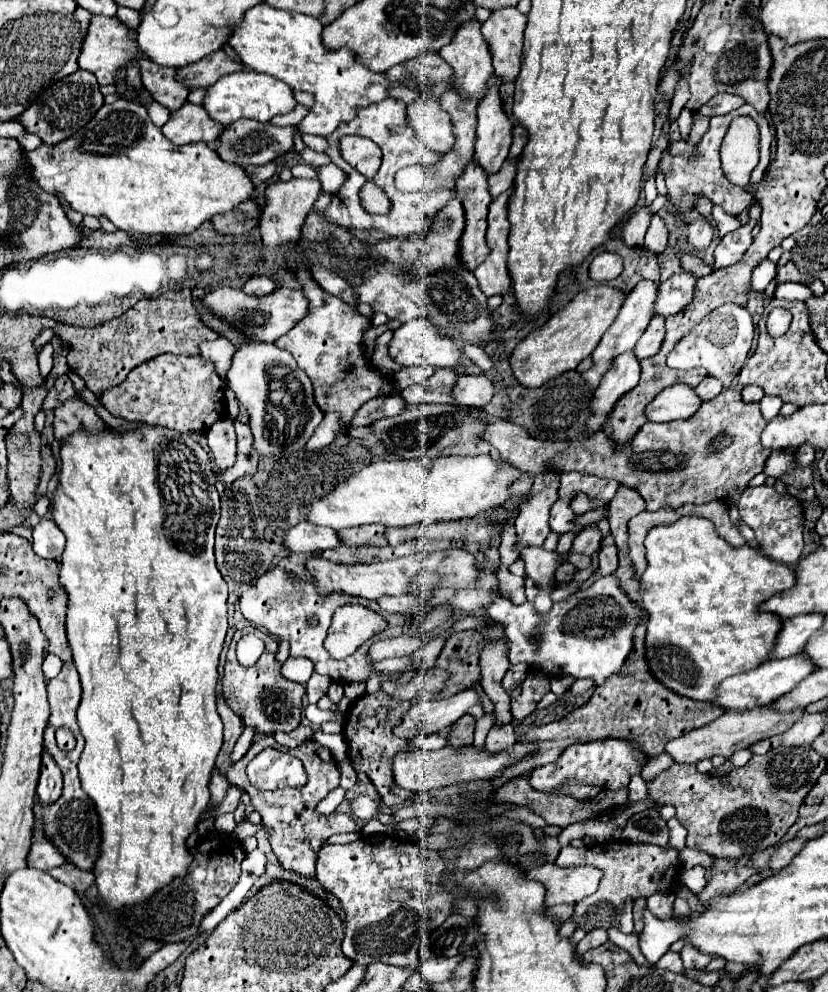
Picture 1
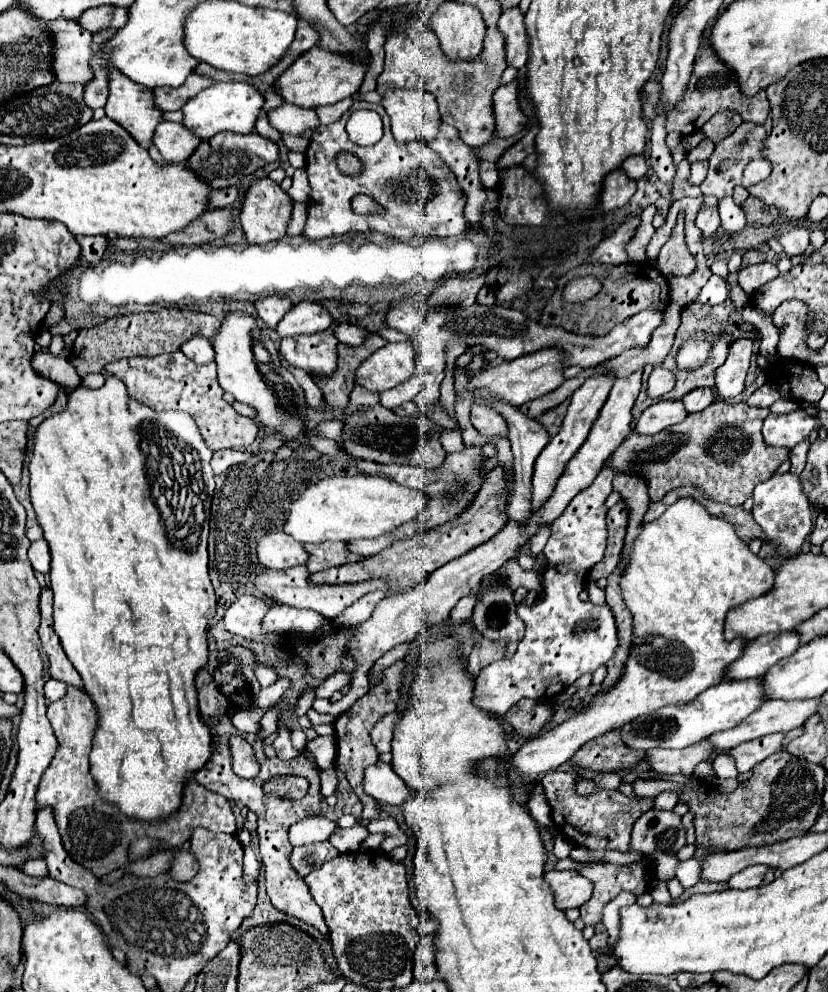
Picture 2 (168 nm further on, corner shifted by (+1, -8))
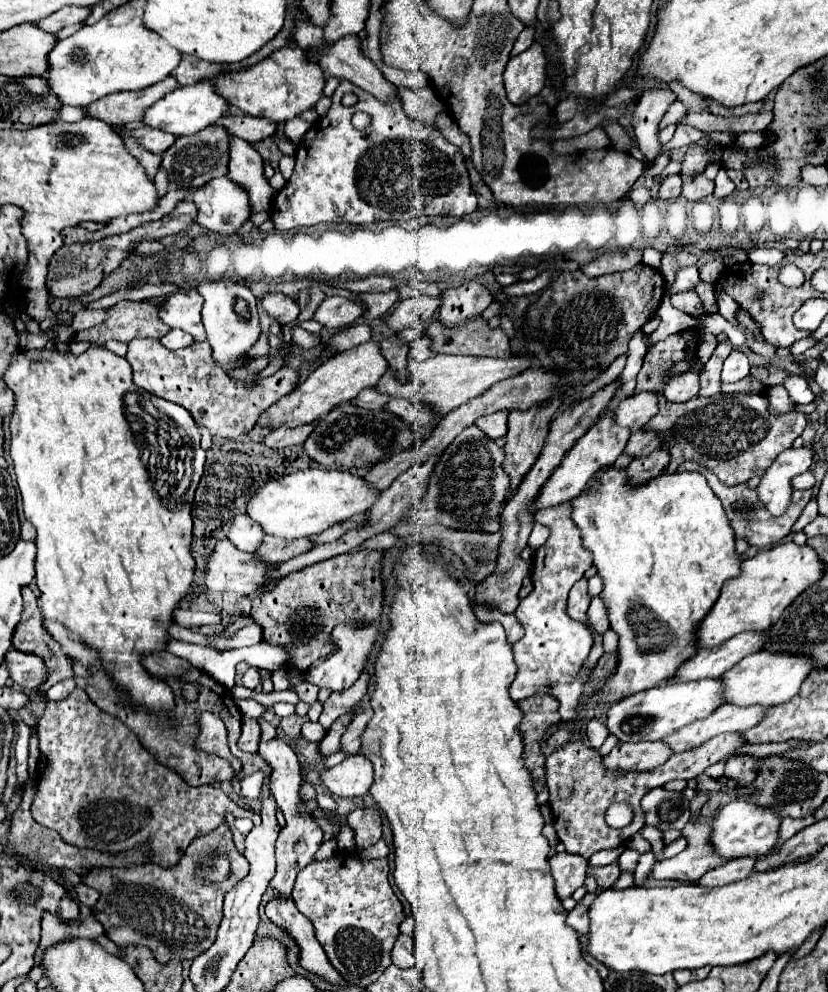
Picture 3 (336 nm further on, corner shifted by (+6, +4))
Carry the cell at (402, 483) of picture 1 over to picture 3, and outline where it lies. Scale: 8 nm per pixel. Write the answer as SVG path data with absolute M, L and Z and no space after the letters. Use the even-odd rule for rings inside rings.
M307 468L271 480L249 500L247 514L255 522L259 522L267 534L291 540L299 536L321 534L327 528L345 522L355 514L371 510L371 506L379 500L379 494L379 488L375 488L357 474L343 470Z

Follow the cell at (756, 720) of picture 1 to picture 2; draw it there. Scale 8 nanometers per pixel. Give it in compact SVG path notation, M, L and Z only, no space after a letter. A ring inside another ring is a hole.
M702 740L700 744L692 744L682 750L650 750L646 752L646 762L650 770L672 776L672 774L692 774L696 764L702 760L708 760L712 754L712 746L708 740Z

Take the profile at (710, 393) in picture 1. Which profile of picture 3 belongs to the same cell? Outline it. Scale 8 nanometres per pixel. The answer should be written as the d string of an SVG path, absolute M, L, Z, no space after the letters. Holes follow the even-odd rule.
M695 372L673 376L663 388L663 396L671 402L687 402L697 394L699 394L699 374Z

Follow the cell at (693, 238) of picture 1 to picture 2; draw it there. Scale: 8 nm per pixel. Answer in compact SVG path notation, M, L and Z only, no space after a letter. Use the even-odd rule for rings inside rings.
M700 208L696 226L704 232L704 238L710 238L714 234L714 230L718 230L718 226L720 226L718 208Z

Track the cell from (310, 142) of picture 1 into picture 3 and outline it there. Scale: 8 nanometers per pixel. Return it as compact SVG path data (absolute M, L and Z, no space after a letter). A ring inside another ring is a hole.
M227 116L223 120L217 120L217 124L231 128L231 132L235 132L237 138L243 138L247 142L259 142L267 136L273 136L279 128L277 122L251 116Z

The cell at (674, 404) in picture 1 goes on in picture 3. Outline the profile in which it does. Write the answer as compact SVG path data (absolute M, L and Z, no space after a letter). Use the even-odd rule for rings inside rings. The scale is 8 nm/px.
M639 392L635 396L625 398L619 404L615 412L615 422L629 430L639 430L657 412L659 412L659 392Z

